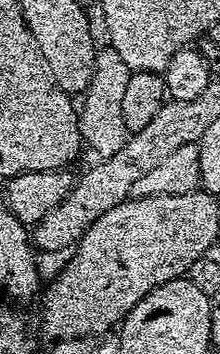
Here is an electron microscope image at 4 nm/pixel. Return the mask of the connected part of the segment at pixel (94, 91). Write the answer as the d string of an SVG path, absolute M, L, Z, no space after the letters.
M103 45L96 50L95 53L95 64L93 65L93 77L89 81L89 85L87 86L85 94L82 96L83 99L83 107L81 103L81 110L77 115L77 126L81 132L81 139L84 144L87 143L92 147L93 150L96 151L99 155L104 155L104 157L110 157L112 155L116 155L117 152L122 151L124 147L128 146L129 143L129 132L127 130L127 126L125 125L125 117L121 117L121 100L125 98L125 89L129 85L129 77L132 75L131 70L129 69L129 65L125 65L125 61L121 61L121 53L117 53L113 48L109 45Z

